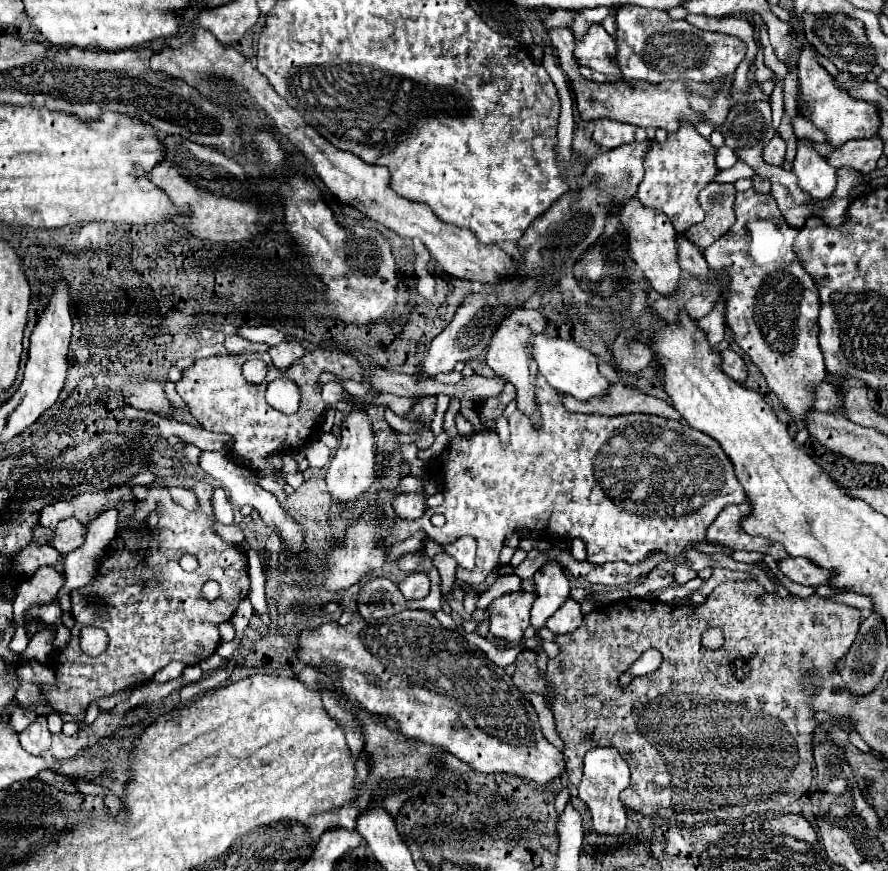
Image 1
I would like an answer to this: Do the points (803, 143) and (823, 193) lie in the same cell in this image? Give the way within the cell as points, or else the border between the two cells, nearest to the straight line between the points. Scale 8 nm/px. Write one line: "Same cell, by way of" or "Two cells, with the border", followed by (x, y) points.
Same cell, by way of (826, 178)

